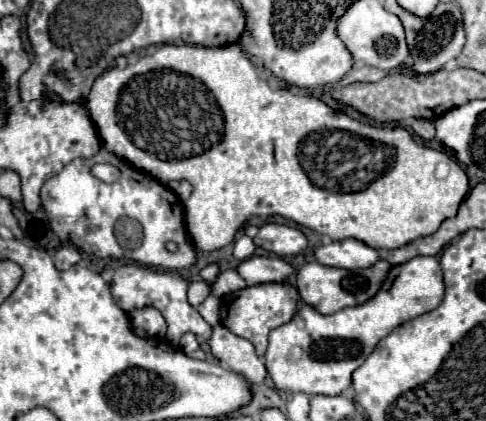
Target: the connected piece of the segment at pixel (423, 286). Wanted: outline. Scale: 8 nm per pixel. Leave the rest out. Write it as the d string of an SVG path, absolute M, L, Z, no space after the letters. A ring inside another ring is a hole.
M414 257L404 265L396 265L390 269L388 279L372 297L370 301L356 305L356 307L344 307L332 315L322 315L310 305L302 305L290 323L276 327L268 335L268 351L264 355L266 369L280 391L290 391L290 393L306 393L306 395L340 395L344 389L352 385L352 373L366 361L366 357L376 349L378 341L384 339L392 329L398 325L432 311L440 305L444 297L444 281L442 281L442 269L436 257Z

